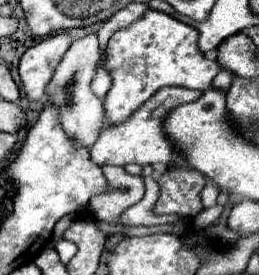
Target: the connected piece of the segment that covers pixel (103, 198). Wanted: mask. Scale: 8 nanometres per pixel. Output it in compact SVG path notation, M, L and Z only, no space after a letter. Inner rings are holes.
M103 166L103 174L107 178L107 190L91 198L91 214L107 224L127 228L121 222L121 214L143 198L143 178L125 172L121 166Z

